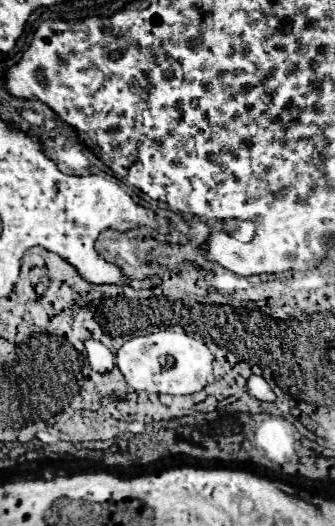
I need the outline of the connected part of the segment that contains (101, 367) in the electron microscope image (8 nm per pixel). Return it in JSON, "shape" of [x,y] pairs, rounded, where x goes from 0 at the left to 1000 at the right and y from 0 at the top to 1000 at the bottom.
{"shape":[[[260,646],[251,652],[260,671],[260,690],[272,692],[272,700],[296,711],[331,707],[337,700],[337,669],[307,658],[301,650],[284,646]]]}

